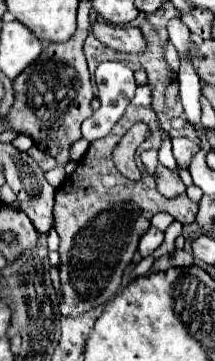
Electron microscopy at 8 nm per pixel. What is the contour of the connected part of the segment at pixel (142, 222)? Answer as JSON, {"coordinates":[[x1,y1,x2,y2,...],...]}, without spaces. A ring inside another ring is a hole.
{"coordinates":[[129,105,125,115,115,123,111,133,89,145,83,159,75,165,73,173,65,179,65,183,57,189,55,195,55,229,61,237,59,245,59,283,61,283,61,301,59,311,65,317,79,317,91,309,105,305,111,295,117,295,121,287,121,279,125,267,133,261,133,253,141,235,147,233,151,225,151,217,159,211,169,213,179,223,193,223,197,215,197,203,189,197,183,199,167,199,157,191,157,179,145,171,145,165,137,159,137,167,143,173,141,181,131,181,123,177,113,163,113,149,121,141,121,137,129,131,129,127,137,121,149,125,157,141,145,141,143,149,155,149,161,145,163,129,153,109,133,107]]}

